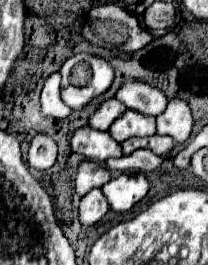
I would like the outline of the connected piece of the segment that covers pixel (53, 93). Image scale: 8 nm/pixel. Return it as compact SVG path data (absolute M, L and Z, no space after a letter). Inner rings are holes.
M53 73L41 91L41 113L45 117L53 117L53 119L67 119L73 111L61 101L61 93L59 93L59 83L61 83L61 75Z

